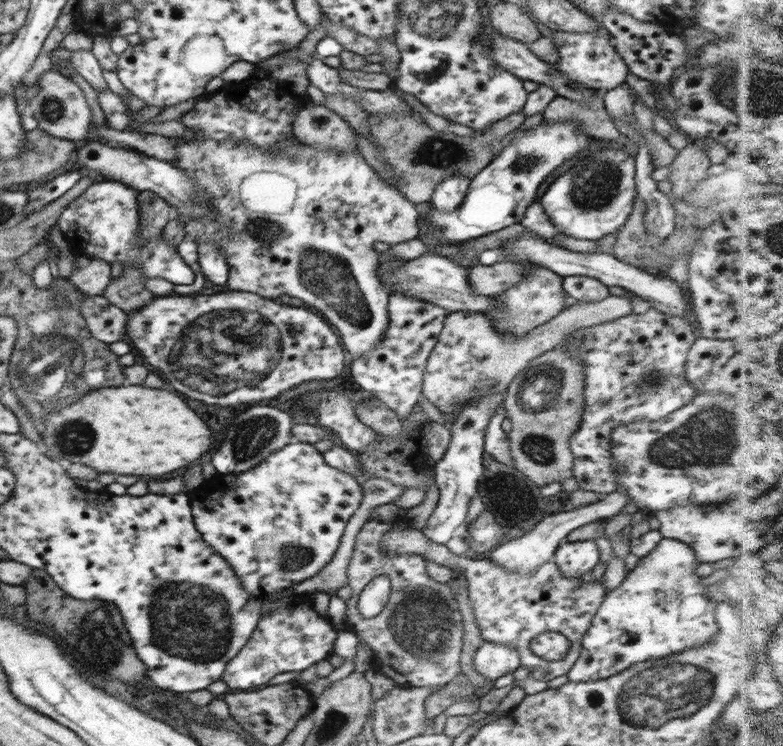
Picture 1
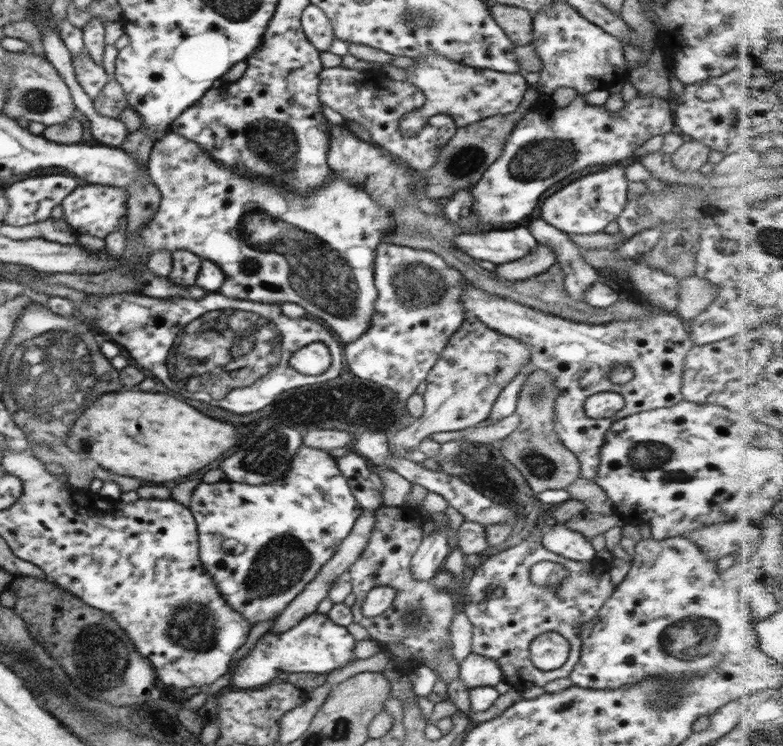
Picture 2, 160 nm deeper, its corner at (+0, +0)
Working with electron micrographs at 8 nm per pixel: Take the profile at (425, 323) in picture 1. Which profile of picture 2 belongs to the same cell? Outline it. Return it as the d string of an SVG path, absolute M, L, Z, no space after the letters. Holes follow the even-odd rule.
M380 243L376 247L375 251L374 284L378 289L378 299L376 300L376 304L374 304L374 314L371 316L371 323L366 329L366 332L363 332L356 340L354 340L354 342L345 344L343 356L346 358L350 372L354 372L354 374L360 378L371 380L376 385L389 388L391 391L394 391L396 396L406 404L407 398L415 392L416 387L425 380L427 374L430 372L430 369L435 365L435 362L438 360L441 352L449 343L451 336L457 332L459 328L461 328L462 323L465 322L465 318L469 316L466 310L464 310L462 302L460 302L460 297L464 295L465 282L463 281L463 276L460 271L451 265L448 265L444 261L444 258L440 257L431 250L415 249L400 244Z

